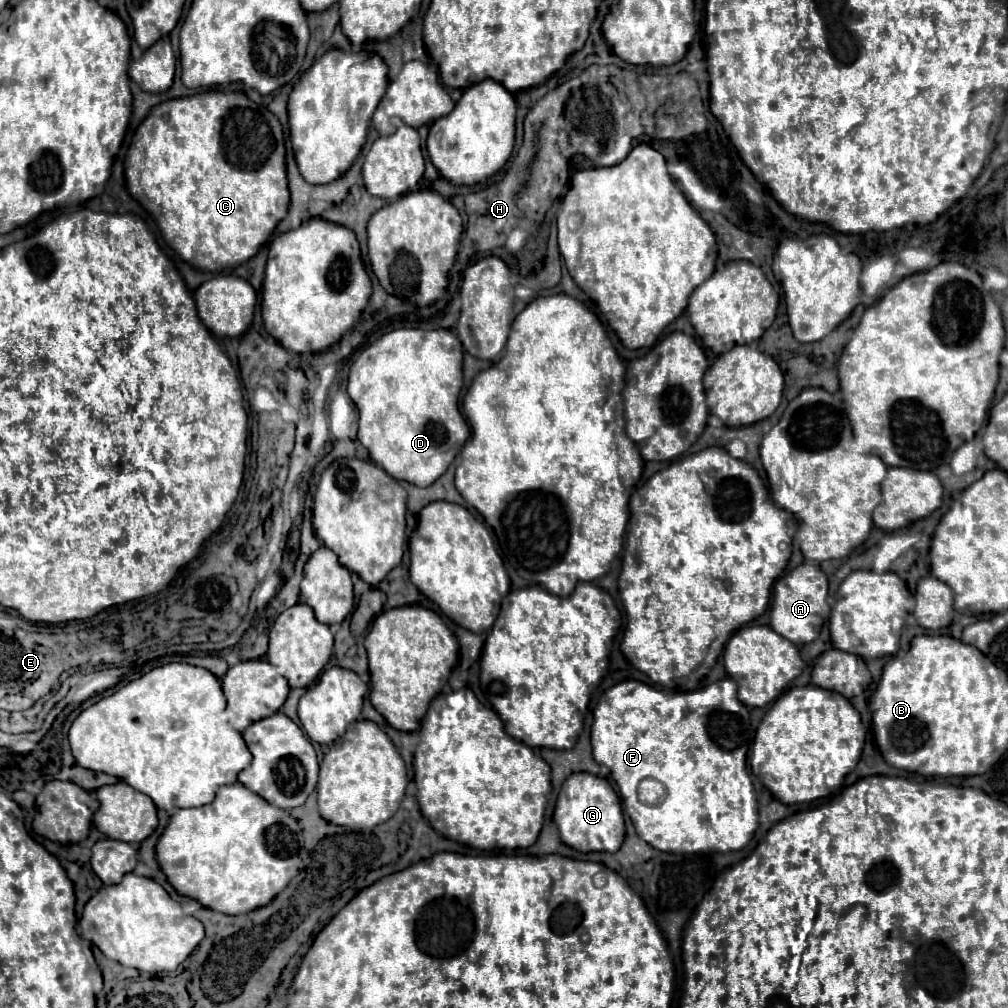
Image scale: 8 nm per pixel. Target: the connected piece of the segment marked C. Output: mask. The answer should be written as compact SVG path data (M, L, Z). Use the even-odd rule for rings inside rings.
M199 92L195 96L175 98L167 100L151 110L151 114L141 122L133 136L127 158L125 158L125 178L127 178L127 190L131 196L157 220L161 234L165 242L191 266L199 270L219 272L223 268L235 268L249 258L253 258L259 248L269 240L275 226L287 216L289 210L289 184L287 184L287 172L285 172L285 144L283 144L283 130L275 114L271 114L267 108L251 102L243 92Z

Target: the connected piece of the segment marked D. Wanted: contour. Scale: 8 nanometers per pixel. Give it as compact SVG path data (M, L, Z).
M399 328L383 334L367 346L349 368L347 394L359 410L359 442L369 450L371 460L391 478L415 486L431 486L455 460L469 438L469 426L459 412L459 394L463 388L463 348L461 340L445 328L419 330Z

